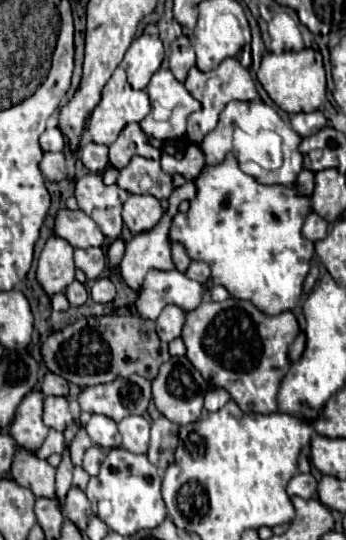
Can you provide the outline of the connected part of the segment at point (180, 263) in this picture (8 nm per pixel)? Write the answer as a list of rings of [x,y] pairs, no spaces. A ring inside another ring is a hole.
[[[173,244],[173,246],[171,246],[171,252],[173,252],[173,264],[175,264],[175,268],[177,268],[179,272],[185,272],[187,266],[191,264],[191,260],[189,260],[189,256],[185,254],[183,246],[181,246],[181,244]]]

